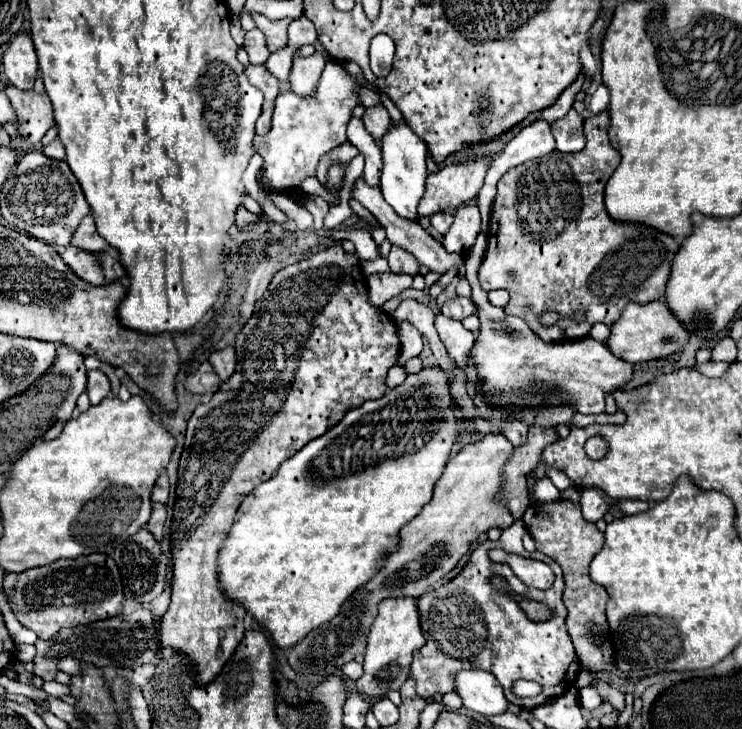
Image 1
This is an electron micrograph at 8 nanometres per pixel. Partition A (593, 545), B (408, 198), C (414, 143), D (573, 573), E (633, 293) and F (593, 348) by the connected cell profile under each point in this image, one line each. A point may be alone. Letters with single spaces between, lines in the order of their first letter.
A D
B C
E
F

